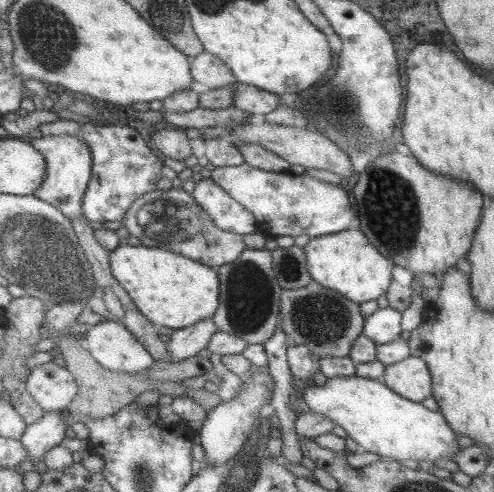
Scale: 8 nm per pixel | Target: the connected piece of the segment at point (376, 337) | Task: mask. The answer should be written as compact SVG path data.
M391 306L378 309L366 317L364 333L378 345L405 337L402 327L402 311Z

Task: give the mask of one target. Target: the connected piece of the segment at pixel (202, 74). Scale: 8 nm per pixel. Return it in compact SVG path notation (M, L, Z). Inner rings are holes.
M202 52L191 61L191 72L200 89L223 88L238 81L231 67L219 56Z

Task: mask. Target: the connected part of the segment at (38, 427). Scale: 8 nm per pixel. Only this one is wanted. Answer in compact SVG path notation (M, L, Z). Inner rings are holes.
M47 412L39 422L29 425L21 440L29 451L28 460L44 461L49 451L66 440L67 427L69 423L61 417L60 412Z

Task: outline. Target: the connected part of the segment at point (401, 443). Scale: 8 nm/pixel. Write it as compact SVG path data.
M351 376L331 378L325 384L317 384L317 386L313 382L310 383L310 386L302 390L302 398L310 411L321 414L333 420L335 425L342 427L346 434L358 444L360 450L380 455L387 460L414 460L419 464L422 460L432 464L437 458L454 460L454 456L460 451L457 444L459 434L451 429L440 411L431 412L423 404L395 393L383 380Z

